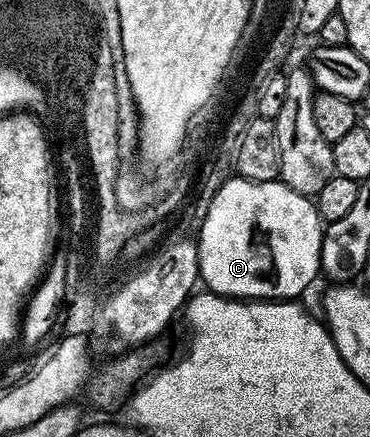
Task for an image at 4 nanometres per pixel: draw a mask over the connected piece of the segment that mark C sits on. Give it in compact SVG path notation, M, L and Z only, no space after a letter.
M240 176L230 177L219 192L215 194L209 206L207 216L201 219L199 236L197 236L197 255L199 256L200 272L198 277L210 293L223 295L226 298L240 298L248 301L292 301L302 297L301 294L314 282L316 276L320 275L320 254L324 235L324 225L317 211L316 203L308 196L295 192L294 189L280 180L275 181L249 181Z

